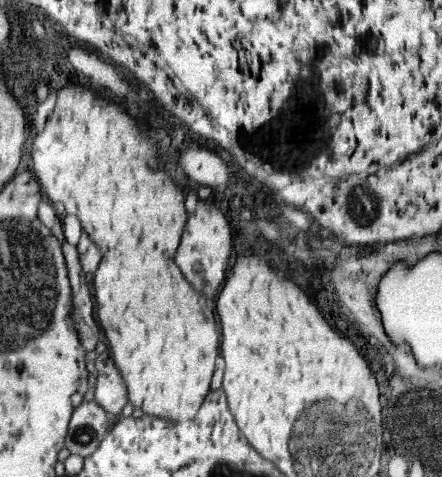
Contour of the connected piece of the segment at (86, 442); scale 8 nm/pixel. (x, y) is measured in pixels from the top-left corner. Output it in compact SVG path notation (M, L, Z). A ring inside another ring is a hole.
M84 401L73 412L66 448L71 454L92 455L108 432L108 416L96 401Z

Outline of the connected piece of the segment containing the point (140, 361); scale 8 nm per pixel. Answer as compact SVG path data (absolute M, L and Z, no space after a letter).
M128 238L124 240L122 244L118 244L118 248L112 248L110 252L106 252L106 260L102 260L102 266L98 268L98 272L94 272L91 278L94 282L90 285L92 288L92 297L95 305L95 319L98 326L103 332L103 340L108 346L108 356L112 356L112 362L116 364L116 368L120 370L123 376L124 382L128 389L128 400L130 404L135 408L142 408L145 415L159 416L162 420L170 420L172 424L178 424L182 420L196 419L197 412L204 402L204 398L207 398L206 394L209 394L210 380L212 380L212 374L214 374L216 358L218 357L218 350L220 350L220 332L216 328L216 318L214 318L214 308L208 304L208 300L202 296L202 292L196 292L182 276L182 272L178 266L176 266L174 256L170 258L166 252L166 244L158 244L154 242L152 238Z

